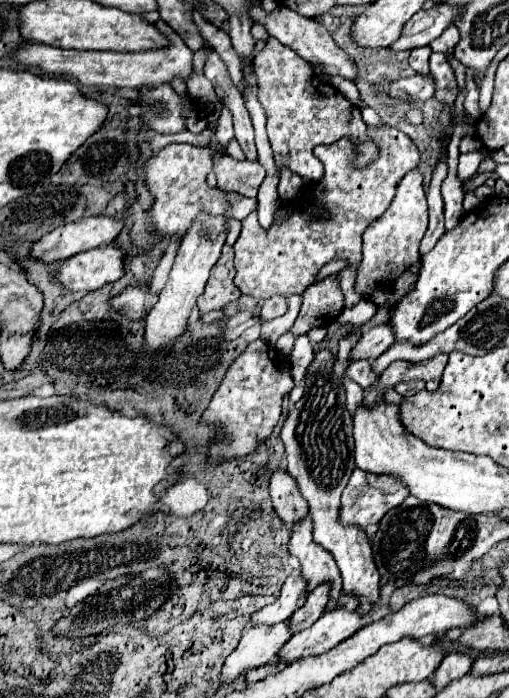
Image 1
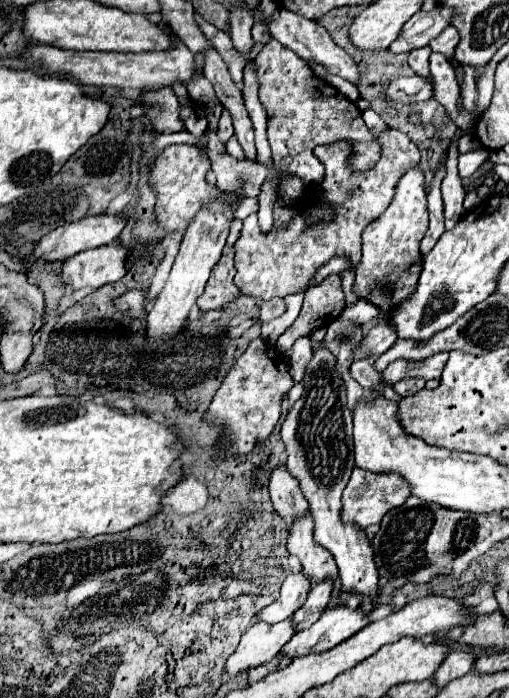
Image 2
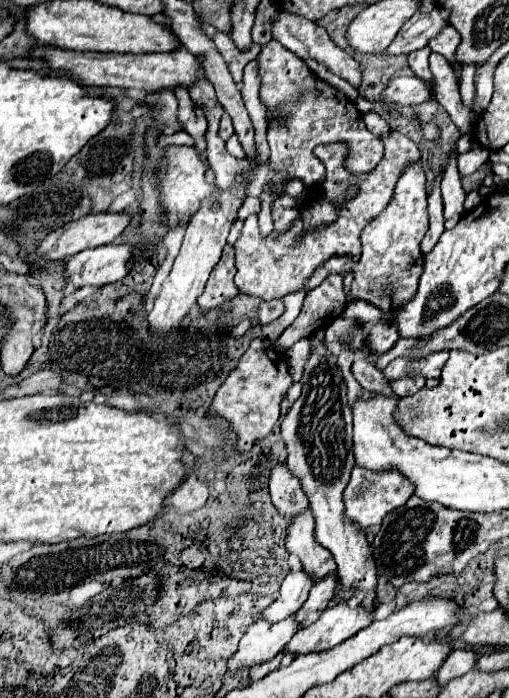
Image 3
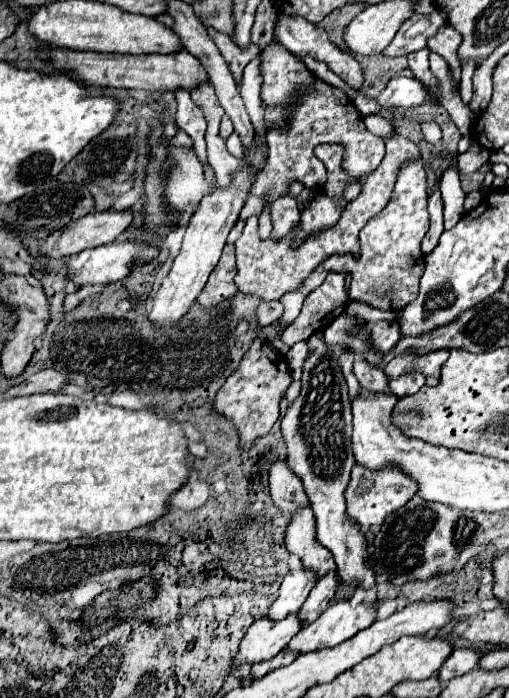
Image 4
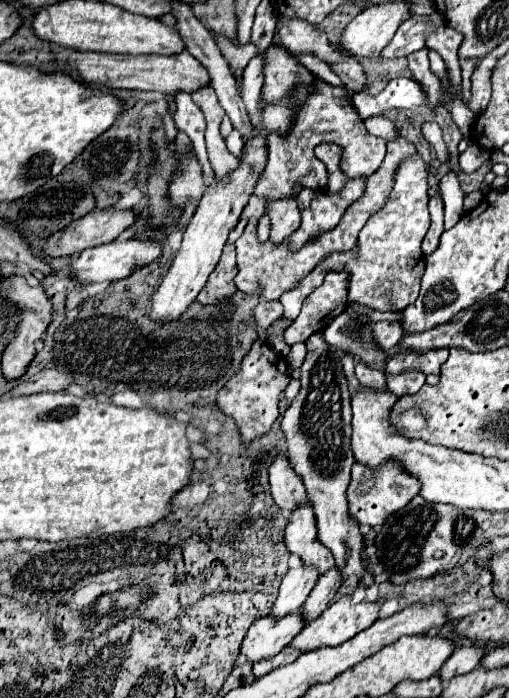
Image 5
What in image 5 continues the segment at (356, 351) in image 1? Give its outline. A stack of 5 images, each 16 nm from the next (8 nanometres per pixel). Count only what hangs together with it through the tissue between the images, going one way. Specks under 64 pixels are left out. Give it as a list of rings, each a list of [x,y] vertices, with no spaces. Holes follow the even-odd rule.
[[[378,322],[374,324],[374,334],[376,334],[378,344],[386,348],[388,352],[392,352],[392,348],[396,348],[404,336],[402,326],[398,322]]]

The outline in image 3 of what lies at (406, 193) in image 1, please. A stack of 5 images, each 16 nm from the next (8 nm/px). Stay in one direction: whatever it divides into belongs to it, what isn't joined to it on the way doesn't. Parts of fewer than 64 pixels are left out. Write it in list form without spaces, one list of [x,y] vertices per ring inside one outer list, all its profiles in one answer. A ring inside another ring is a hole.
[[[420,162],[408,164],[394,188],[392,200],[386,206],[384,212],[380,212],[376,218],[372,218],[366,228],[360,234],[360,242],[362,242],[362,256],[358,262],[352,260],[352,256],[332,256],[330,260],[326,260],[320,268],[316,268],[316,272],[306,280],[304,288],[292,294],[282,296],[284,302],[284,314],[274,320],[274,324],[264,326],[262,328],[262,336],[268,342],[274,342],[278,338],[278,334],[282,334],[288,324],[292,324],[296,320],[296,316],[300,314],[304,296],[322,284],[322,280],[332,274],[332,272],[352,272],[354,280],[352,280],[352,288],[350,294],[356,300],[364,300],[380,310],[398,310],[402,308],[406,302],[410,302],[416,296],[416,286],[420,280],[420,272],[424,270],[424,260],[422,260],[422,252],[420,252],[420,242],[428,230],[428,210],[426,210],[426,174],[422,170]]]

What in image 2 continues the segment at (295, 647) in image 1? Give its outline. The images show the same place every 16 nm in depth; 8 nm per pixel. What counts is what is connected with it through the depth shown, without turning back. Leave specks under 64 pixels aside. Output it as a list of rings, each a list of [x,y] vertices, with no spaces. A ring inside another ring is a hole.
[[[338,604],[334,608],[324,610],[322,616],[310,628],[296,632],[292,640],[282,648],[282,654],[296,658],[314,652],[326,652],[348,640],[368,622],[370,614],[362,606],[348,608],[346,604]]]

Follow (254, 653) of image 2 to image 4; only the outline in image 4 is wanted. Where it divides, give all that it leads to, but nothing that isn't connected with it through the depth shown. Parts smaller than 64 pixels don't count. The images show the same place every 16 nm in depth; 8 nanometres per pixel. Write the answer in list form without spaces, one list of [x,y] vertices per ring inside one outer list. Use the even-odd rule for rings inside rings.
[[[298,612],[278,622],[258,618],[248,628],[244,640],[240,642],[240,650],[232,668],[240,666],[242,662],[256,664],[260,660],[274,658],[280,650],[288,646],[288,642],[300,632],[300,628],[302,628],[302,620],[298,620]]]

